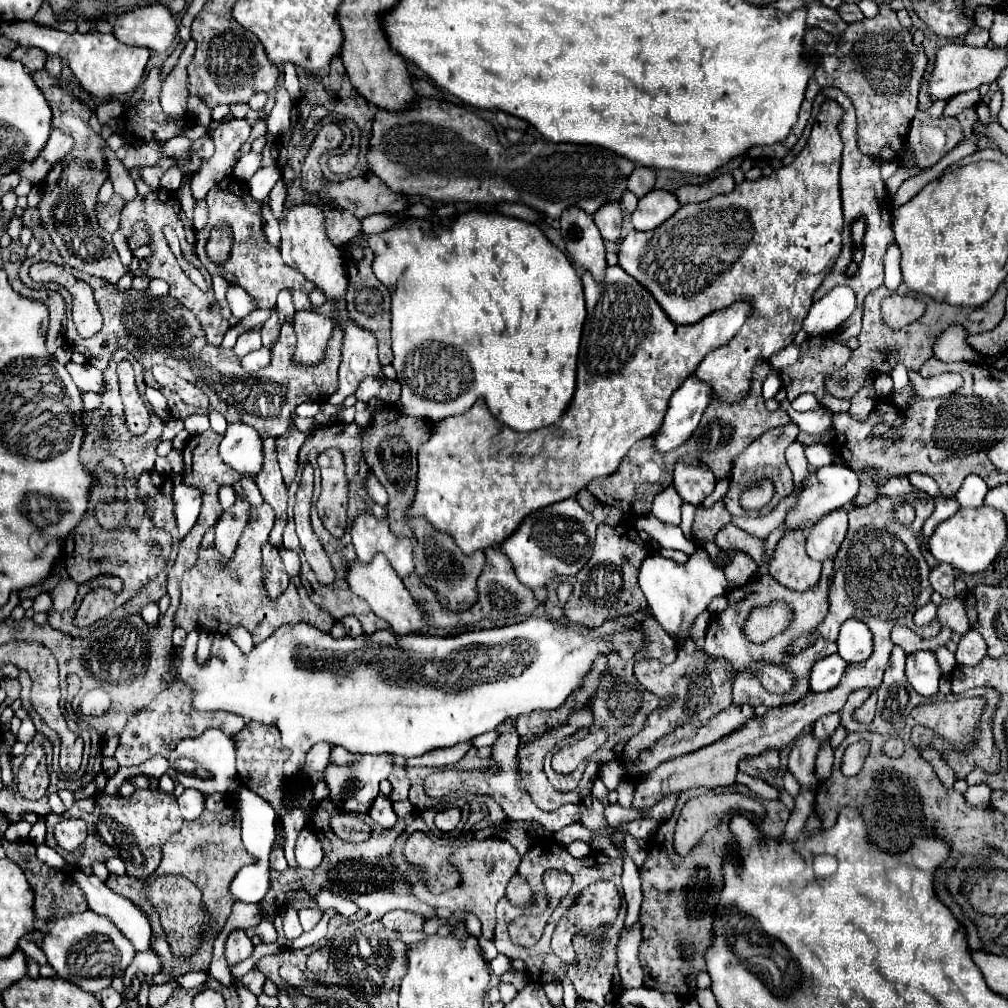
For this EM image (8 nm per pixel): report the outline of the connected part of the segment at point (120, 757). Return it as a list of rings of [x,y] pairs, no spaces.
[[[176,681],[174,685],[170,685],[168,689],[164,689],[150,703],[150,707],[146,707],[140,713],[136,713],[126,723],[126,727],[122,731],[122,737],[120,737],[120,745],[118,745],[114,757],[116,757],[116,761],[122,767],[132,767],[132,765],[140,765],[140,763],[148,761],[154,755],[168,757],[182,739],[186,739],[186,737],[198,737],[200,733],[204,733],[210,727],[224,731],[228,737],[234,737],[244,725],[246,725],[246,721],[242,717],[234,715],[234,713],[222,713],[222,711],[198,713],[190,705],[190,689],[186,689],[186,685],[182,685],[182,681]]]

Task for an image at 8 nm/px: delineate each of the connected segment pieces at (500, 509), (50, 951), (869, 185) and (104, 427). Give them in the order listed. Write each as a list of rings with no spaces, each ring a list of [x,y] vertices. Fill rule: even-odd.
[[[618,265],[606,267],[602,281],[594,281],[592,273],[584,273],[582,283],[588,315],[578,357],[576,391],[564,415],[554,425],[522,433],[502,425],[490,409],[486,409],[484,401],[478,399],[468,411],[442,419],[434,427],[428,443],[418,451],[418,487],[408,517],[424,517],[436,529],[450,533],[466,555],[476,549],[496,547],[528,513],[576,497],[590,479],[614,473],[636,441],[658,431],[658,425],[662,425],[662,417],[666,415],[666,405],[670,403],[670,393],[694,373],[706,353],[726,345],[752,313],[750,303],[738,301],[702,317],[702,321],[694,325],[674,325],[658,301],[654,301],[652,293],[644,285],[638,285],[638,281]]]
[[[90,909],[84,913],[68,913],[48,919],[40,947],[46,953],[48,963],[54,967],[56,977],[72,981],[90,993],[106,989],[114,977],[120,977],[136,953],[134,945],[108,917],[90,913]]]
[[[824,89],[828,99],[838,101],[844,107],[844,117],[840,121],[840,137],[844,141],[844,153],[842,153],[842,171],[840,171],[840,189],[842,189],[842,207],[844,207],[844,233],[842,233],[842,253],[836,261],[836,265],[832,267],[832,271],[826,275],[826,279],[822,281],[822,285],[818,287],[818,291],[814,293],[814,301],[818,301],[822,295],[826,295],[832,287],[838,285],[848,285],[854,289],[856,293],[856,309],[850,315],[850,319],[846,319],[836,331],[834,337],[840,339],[850,339],[856,337],[860,333],[860,321],[862,321],[862,301],[864,297],[872,291],[878,289],[882,285],[884,279],[884,255],[888,251],[888,245],[894,241],[894,233],[892,233],[892,209],[888,211],[888,203],[886,203],[886,187],[880,179],[880,163],[872,157],[864,157],[858,149],[858,139],[856,139],[856,115],[854,115],[854,107],[850,103],[850,99],[840,91],[840,89]],[[862,219],[866,223],[866,231],[860,243],[856,243],[852,239],[852,225]]]
[[[116,351],[108,369],[104,371],[104,391],[100,393],[102,395],[102,403],[98,409],[90,411],[90,413],[84,413],[84,437],[82,437],[82,449],[80,449],[80,457],[82,457],[82,465],[96,465],[102,457],[106,455],[114,455],[118,459],[122,459],[124,467],[126,467],[126,479],[124,479],[124,485],[126,485],[126,503],[128,503],[128,513],[134,513],[134,515],[144,515],[144,505],[142,501],[136,497],[136,481],[138,477],[144,473],[144,471],[150,471],[154,469],[154,461],[156,461],[156,447],[160,443],[160,435],[162,435],[162,429],[164,429],[164,421],[152,421],[154,411],[152,407],[148,405],[150,409],[150,427],[144,435],[132,435],[126,427],[126,421],[124,421],[124,405],[122,405],[122,399],[120,399],[120,393],[118,393],[118,381],[116,381],[116,361],[128,357],[126,351]]]

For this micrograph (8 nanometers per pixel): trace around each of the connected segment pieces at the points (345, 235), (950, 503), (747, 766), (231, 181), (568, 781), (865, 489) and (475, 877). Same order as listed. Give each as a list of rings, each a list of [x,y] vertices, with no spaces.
[[[324,209],[324,215],[326,215],[326,235],[336,247],[342,247],[344,241],[350,241],[350,237],[356,237],[360,233],[358,219],[348,217],[348,223],[346,223],[340,211],[326,211],[326,209]]]
[[[934,497],[934,513],[930,515],[930,519],[922,527],[924,537],[928,539],[932,535],[932,531],[936,529],[936,525],[940,521],[948,519],[950,515],[954,515],[958,509],[960,509],[960,505],[958,505],[958,501],[954,497]]]
[[[772,749],[770,753],[760,753],[758,757],[746,757],[746,761],[740,761],[740,771],[748,773],[750,777],[764,779],[766,783],[774,783],[778,765],[780,765],[778,751]]]
[[[226,177],[220,183],[216,183],[216,187],[208,193],[206,197],[208,201],[208,213],[210,213],[210,221],[228,221],[234,233],[234,249],[230,253],[230,259],[224,263],[224,267],[216,267],[206,253],[206,240],[208,232],[211,231],[214,224],[209,224],[205,230],[196,232],[196,252],[202,265],[210,271],[210,275],[220,275],[224,277],[224,273],[234,273],[238,287],[242,287],[254,301],[258,309],[272,309],[276,303],[276,295],[282,289],[300,289],[304,293],[310,293],[314,289],[314,283],[310,283],[308,279],[302,277],[302,273],[298,273],[296,269],[290,269],[284,263],[280,251],[276,247],[272,247],[266,241],[266,235],[262,231],[262,215],[260,215],[260,203],[254,201],[248,193],[248,187],[244,183],[234,179],[234,177]]]
[[[555,746],[545,757],[544,772],[548,781],[550,781],[558,791],[572,791],[572,789],[578,785],[580,777],[572,777],[572,773],[564,775],[564,773],[556,773],[556,771],[554,771],[551,766],[551,760],[556,752],[556,747],[557,746]]]
[[[860,477],[860,493],[856,495],[856,505],[868,505],[878,497],[876,481],[870,477]]]
[[[492,837],[486,841],[468,841],[450,855],[452,867],[460,873],[460,885],[454,891],[432,895],[426,889],[416,891],[414,885],[410,885],[410,887],[420,901],[426,901],[432,907],[446,907],[450,911],[470,909],[482,923],[482,937],[492,941],[494,939],[494,927],[496,927],[496,911],[494,911],[496,903],[500,897],[506,895],[506,885],[510,883],[510,877],[514,877],[514,873],[520,865],[520,859],[522,857],[518,855],[518,851],[508,841],[496,843]]]

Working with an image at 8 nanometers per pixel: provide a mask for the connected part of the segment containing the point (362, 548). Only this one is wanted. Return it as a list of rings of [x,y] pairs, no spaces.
[[[372,513],[358,515],[352,523],[352,543],[360,561],[368,563],[376,551],[384,553],[400,577],[414,571],[412,543],[404,535],[390,531],[388,519],[376,519]]]

